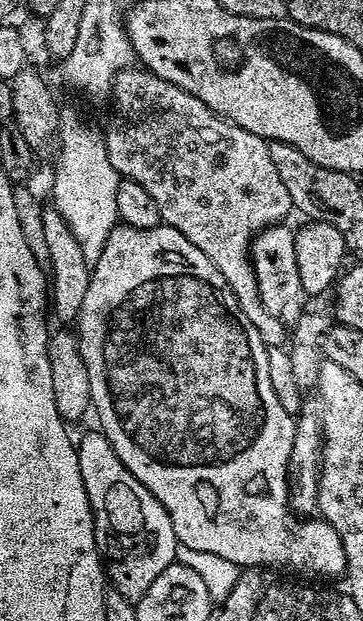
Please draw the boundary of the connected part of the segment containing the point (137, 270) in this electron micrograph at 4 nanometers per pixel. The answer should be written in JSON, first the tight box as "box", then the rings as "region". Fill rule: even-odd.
{"box":[76,226,346,582],"region":[[[117,226],[108,234],[107,241],[104,242],[104,248],[100,252],[99,261],[94,264],[90,273],[90,281],[88,282],[88,290],[84,294],[83,305],[78,309],[76,317],[76,335],[78,337],[78,345],[82,351],[84,358],[84,366],[88,368],[88,386],[90,387],[90,403],[92,405],[93,415],[98,415],[100,430],[108,438],[108,442],[112,446],[112,450],[116,450],[116,454],[120,458],[120,462],[124,462],[124,466],[130,471],[139,482],[145,486],[150,493],[160,502],[160,506],[164,506],[164,510],[168,514],[168,518],[172,518],[172,530],[176,534],[179,544],[184,546],[192,546],[192,550],[205,550],[208,554],[216,554],[220,558],[228,558],[228,562],[236,562],[239,568],[243,570],[258,570],[263,566],[261,564],[283,564],[286,568],[291,568],[294,572],[299,572],[299,577],[310,578],[306,576],[323,576],[323,581],[334,582],[330,580],[341,581],[346,574],[346,555],[344,554],[344,546],[340,542],[340,534],[336,534],[336,530],[332,525],[326,523],[321,518],[295,518],[290,510],[290,491],[286,489],[286,471],[288,470],[288,458],[292,454],[292,438],[294,437],[295,417],[288,410],[284,410],[284,406],[280,406],[280,402],[276,399],[276,394],[272,391],[272,382],[268,378],[268,354],[267,346],[260,338],[260,334],[256,334],[256,326],[252,326],[252,322],[248,322],[248,318],[244,318],[244,310],[240,310],[240,306],[236,302],[236,298],[232,294],[232,290],[228,286],[228,282],[224,282],[224,274],[220,274],[220,270],[216,270],[216,266],[212,266],[212,262],[208,262],[208,258],[204,258],[204,254],[200,254],[200,250],[196,250],[196,246],[192,246],[192,242],[188,242],[188,238],[184,238],[184,234],[180,234],[180,230],[169,226],[159,226],[149,228],[148,230],[140,230],[139,228],[128,228],[125,226]]]}

